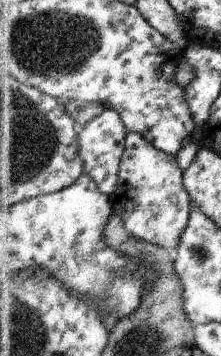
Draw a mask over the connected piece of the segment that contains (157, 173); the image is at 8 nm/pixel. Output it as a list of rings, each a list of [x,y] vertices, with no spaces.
[[[130,133],[127,137],[127,153],[123,157],[119,186],[111,200],[114,212],[125,220],[131,234],[173,253],[191,226],[193,199],[185,186],[185,172],[180,167],[179,158],[159,150],[141,133]]]

